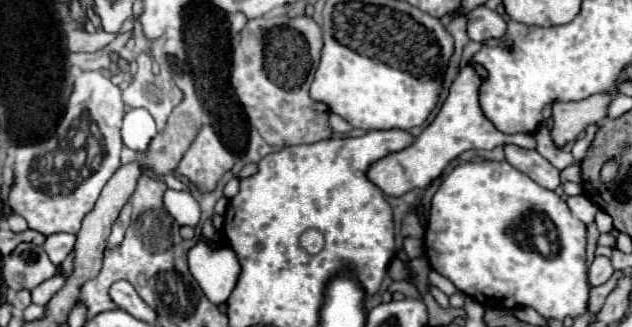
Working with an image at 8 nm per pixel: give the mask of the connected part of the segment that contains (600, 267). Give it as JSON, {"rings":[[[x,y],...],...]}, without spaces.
{"rings":[[[596,257],[590,271],[588,271],[588,279],[590,279],[590,285],[596,287],[596,285],[602,285],[610,279],[610,275],[614,273],[614,267],[610,263],[608,257]]]}

